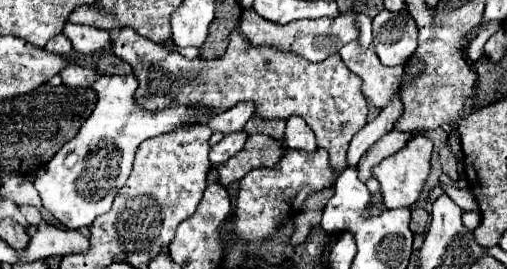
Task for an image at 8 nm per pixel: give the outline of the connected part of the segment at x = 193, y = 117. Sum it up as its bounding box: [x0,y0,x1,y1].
[34,75,212,229]

